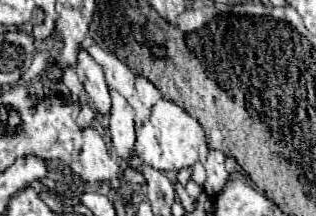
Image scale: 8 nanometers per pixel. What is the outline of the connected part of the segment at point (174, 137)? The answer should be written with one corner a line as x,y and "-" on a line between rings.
161,99
151,109
151,119
141,129
137,129
135,153
143,165
149,165
157,171
181,171
193,167
199,161
199,147
205,143
201,125
189,117
179,105

